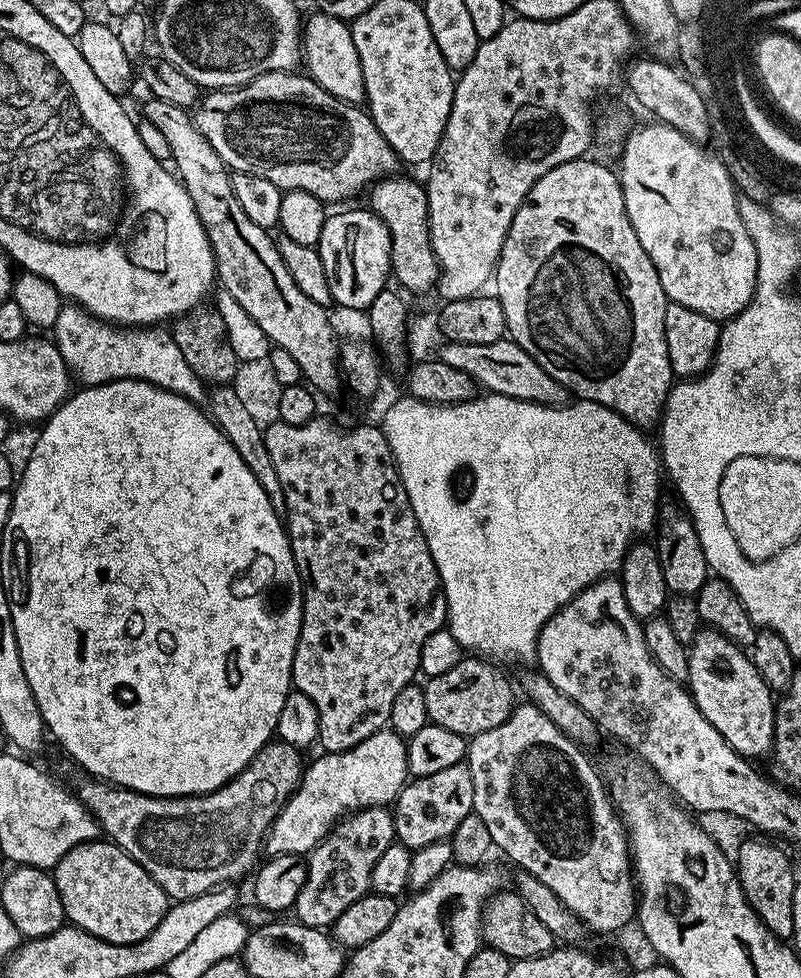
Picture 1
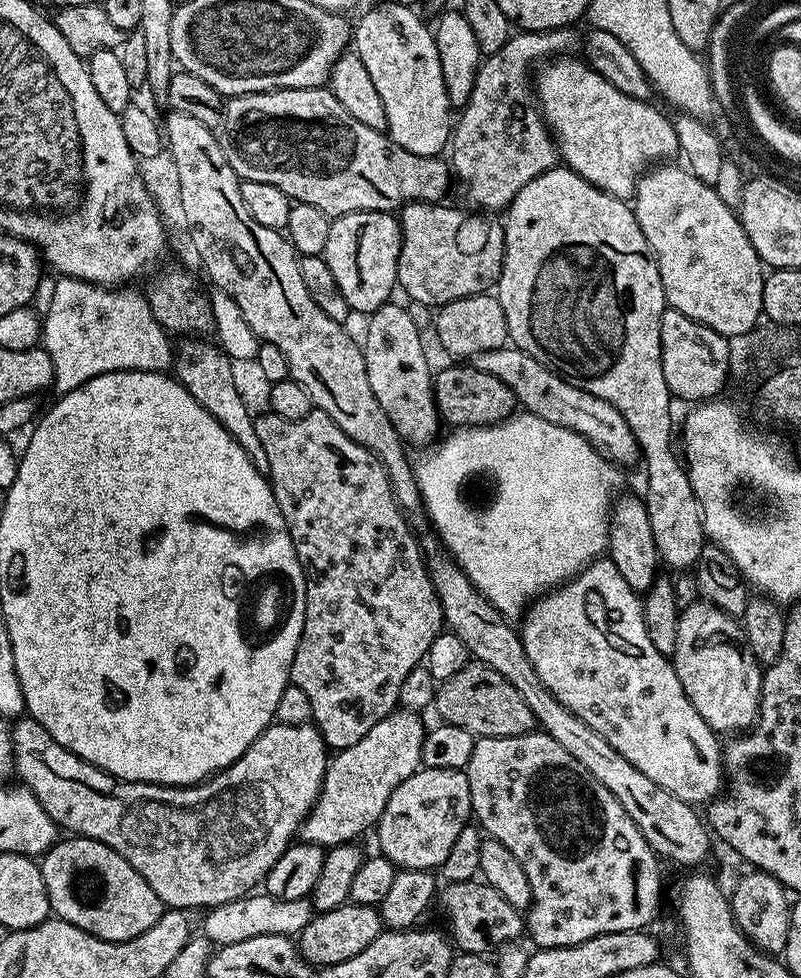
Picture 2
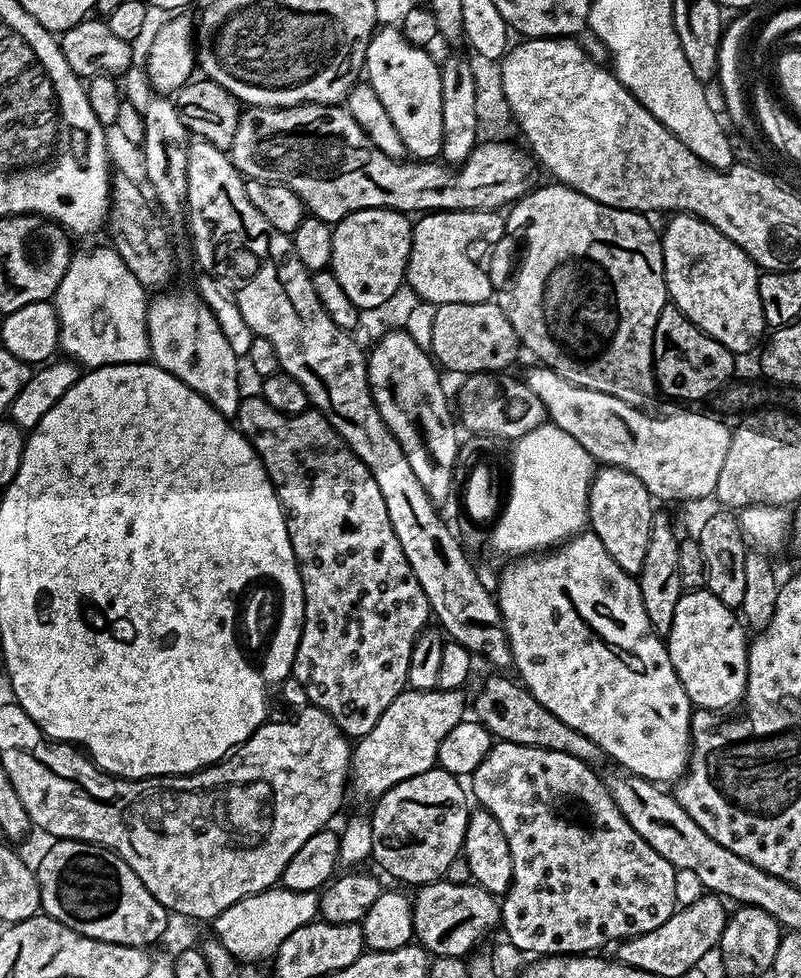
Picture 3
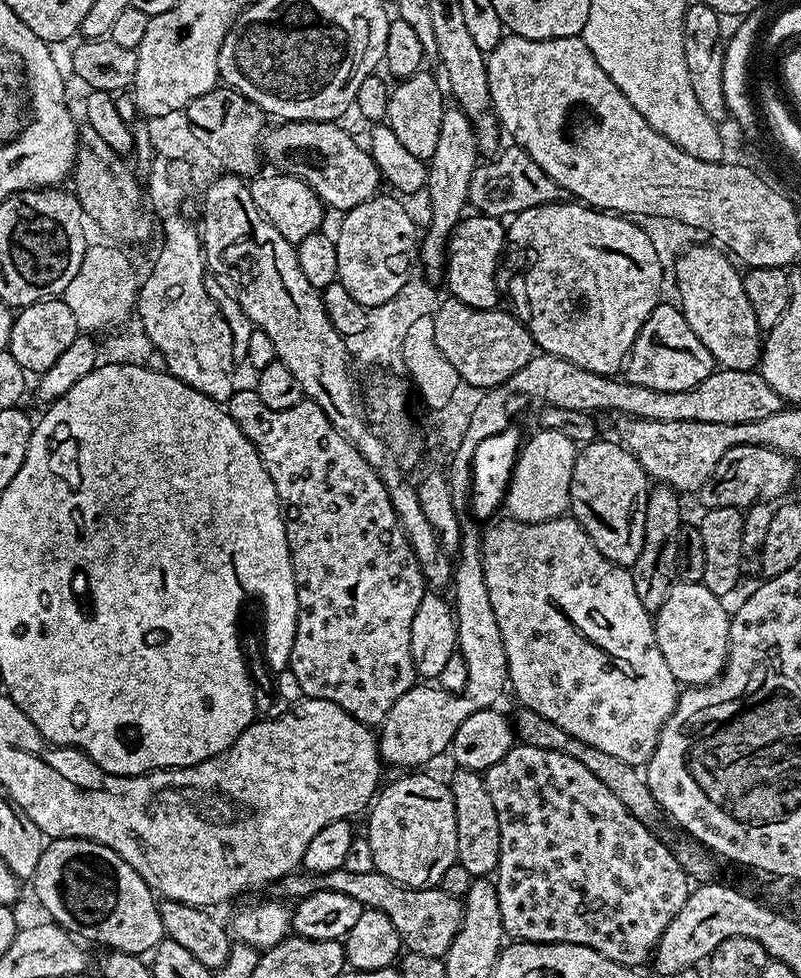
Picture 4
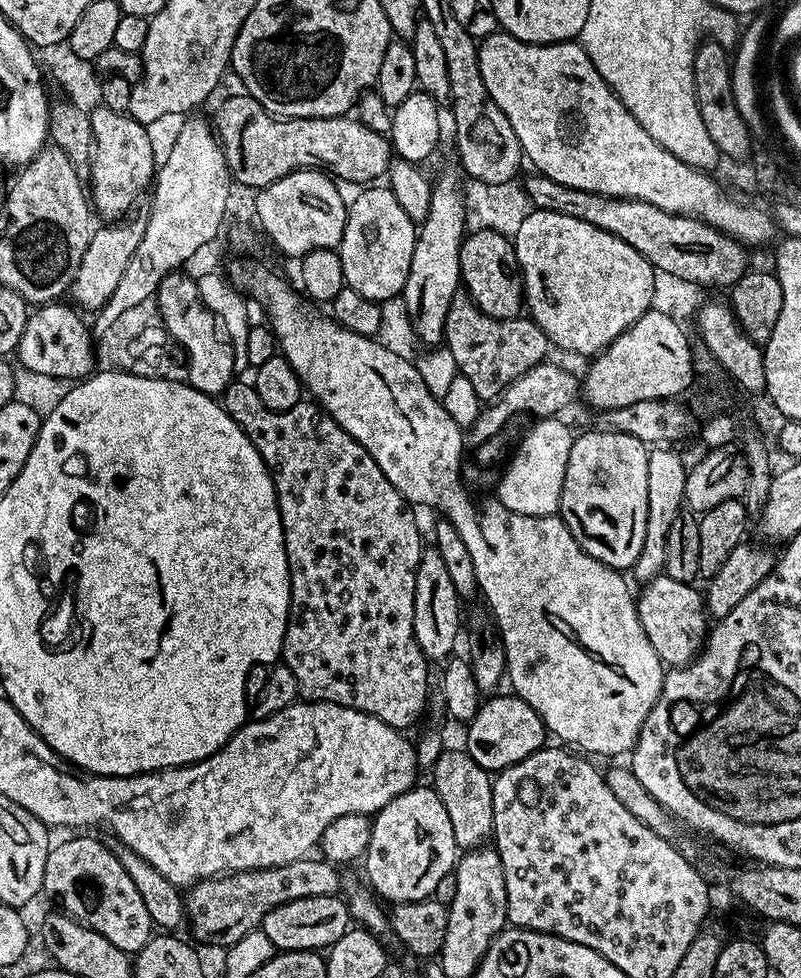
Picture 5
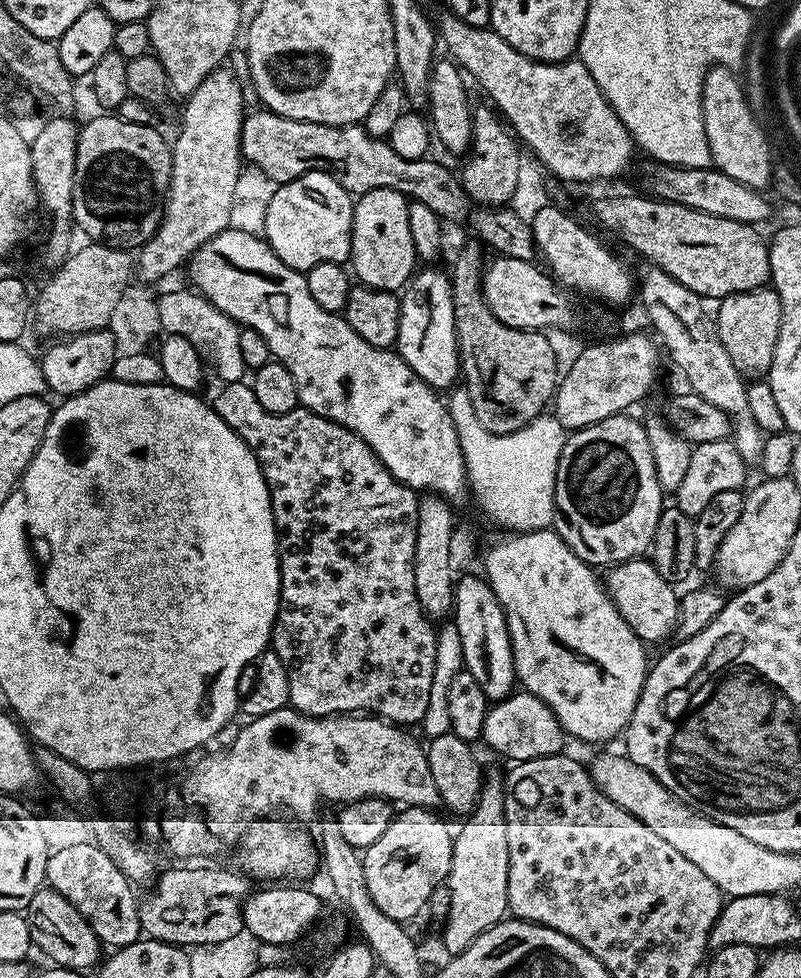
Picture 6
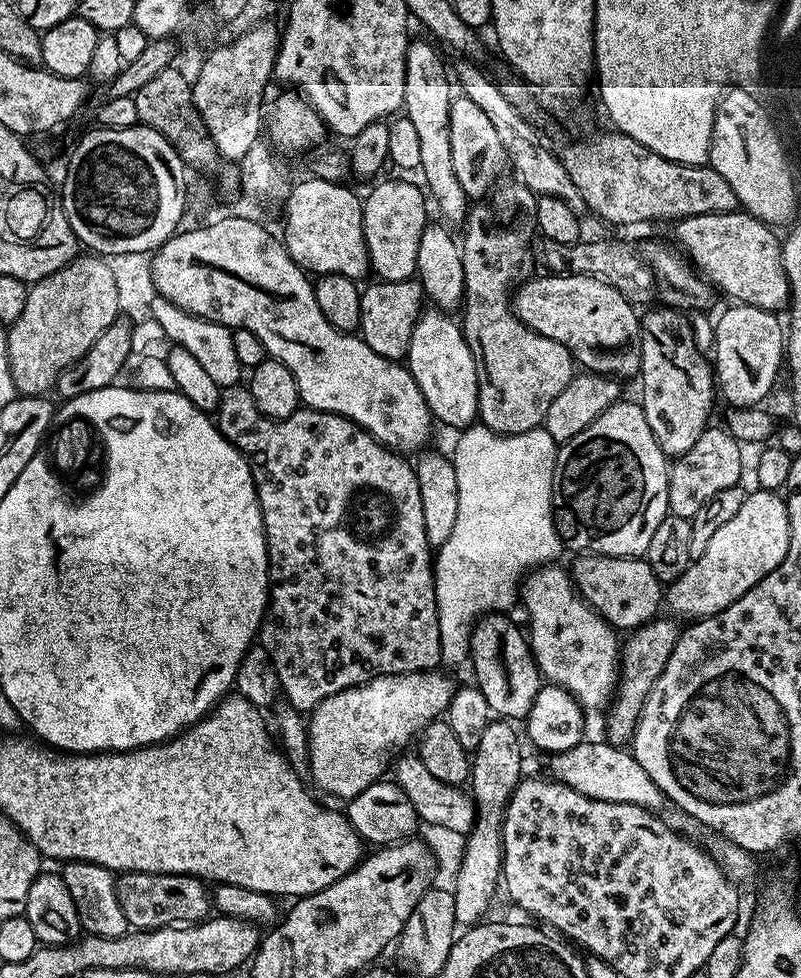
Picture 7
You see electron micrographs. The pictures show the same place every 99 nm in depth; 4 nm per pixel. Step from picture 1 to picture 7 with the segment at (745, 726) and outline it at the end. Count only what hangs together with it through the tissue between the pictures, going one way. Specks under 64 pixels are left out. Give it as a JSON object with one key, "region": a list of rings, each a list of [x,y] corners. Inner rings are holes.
{"region":[[[580,554],[576,561],[570,564],[570,575],[576,591],[580,593],[590,607],[600,615],[606,623],[617,630],[635,630],[647,624],[650,620],[657,619],[659,608],[662,608],[662,583],[655,576],[654,571],[644,558],[634,556],[597,556],[595,554]]]}

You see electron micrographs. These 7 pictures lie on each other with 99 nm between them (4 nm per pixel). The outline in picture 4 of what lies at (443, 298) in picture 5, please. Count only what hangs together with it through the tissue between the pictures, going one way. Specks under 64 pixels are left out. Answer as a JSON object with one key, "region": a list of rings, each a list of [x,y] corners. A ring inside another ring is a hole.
{"region":[[[445,107],[442,126],[438,130],[438,143],[431,160],[427,161],[426,197],[428,196],[428,208],[432,213],[428,216],[428,229],[425,232],[423,229],[422,239],[418,244],[418,260],[419,263],[424,263],[422,272],[429,281],[436,282],[439,276],[441,279],[445,275],[448,241],[451,240],[457,224],[464,219],[469,207],[470,178],[474,174],[480,155],[480,147],[470,118],[460,107]]]}

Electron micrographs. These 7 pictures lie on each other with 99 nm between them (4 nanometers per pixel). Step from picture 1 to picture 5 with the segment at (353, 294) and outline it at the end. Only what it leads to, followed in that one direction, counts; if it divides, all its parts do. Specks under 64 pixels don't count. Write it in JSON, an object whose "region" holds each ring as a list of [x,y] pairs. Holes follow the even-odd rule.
{"region":[[[380,186],[365,187],[357,191],[360,193],[353,200],[351,197],[346,230],[338,251],[345,285],[358,290],[362,298],[383,302],[403,293],[410,274],[410,258],[414,258],[418,224],[409,218],[406,210],[402,210],[391,188],[376,187]]]}

